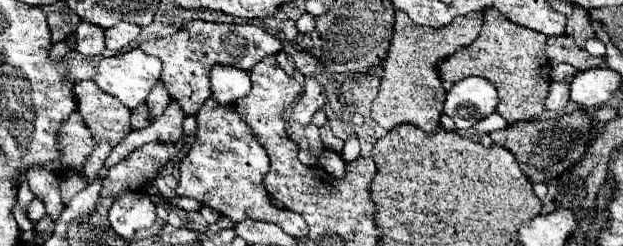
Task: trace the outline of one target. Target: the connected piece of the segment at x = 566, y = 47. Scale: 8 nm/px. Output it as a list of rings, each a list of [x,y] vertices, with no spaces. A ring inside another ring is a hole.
[[[567,35],[547,37],[547,49],[545,51],[547,51],[547,57],[549,57],[551,65],[569,63],[577,71],[591,69],[591,67],[603,67],[607,63],[607,57],[587,55],[587,51],[577,47],[577,43],[571,37],[567,37]]]

